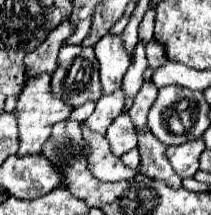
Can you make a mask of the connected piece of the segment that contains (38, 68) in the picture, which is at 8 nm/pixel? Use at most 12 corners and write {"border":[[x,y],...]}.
{"border":[[64,21],[36,51],[28,53],[26,69],[36,77],[54,73],[58,51],[76,23]]}

